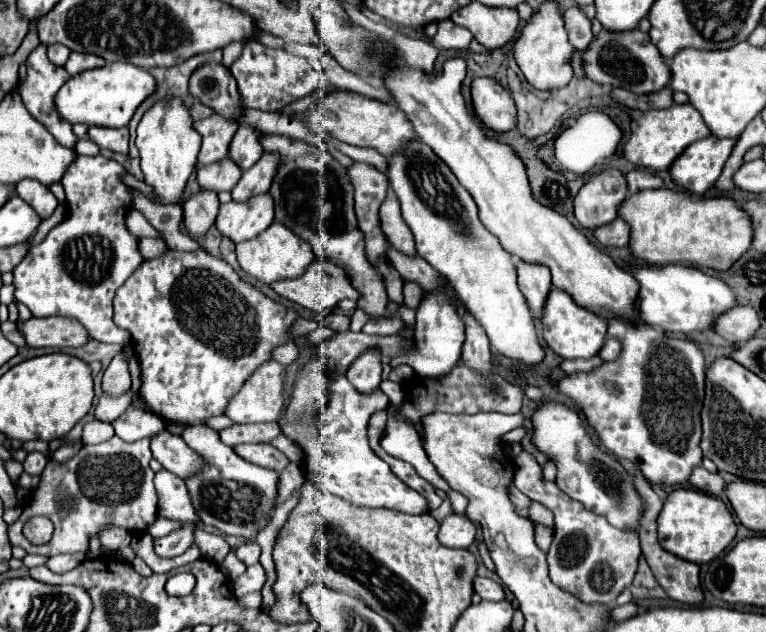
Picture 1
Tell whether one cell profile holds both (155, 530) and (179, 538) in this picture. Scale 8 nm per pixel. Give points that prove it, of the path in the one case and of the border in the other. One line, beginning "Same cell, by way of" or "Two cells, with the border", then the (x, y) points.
Two cells, with the border (153, 540), (160, 539), (160, 537), (165, 537), (166, 535), (169, 535), (172, 531), (174, 531), (174, 529), (181, 527), (183, 524)

